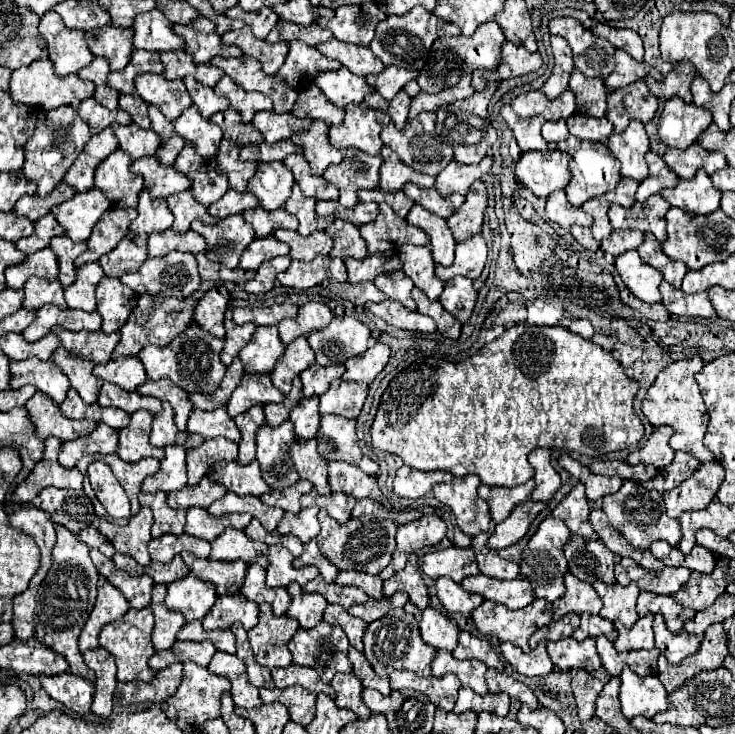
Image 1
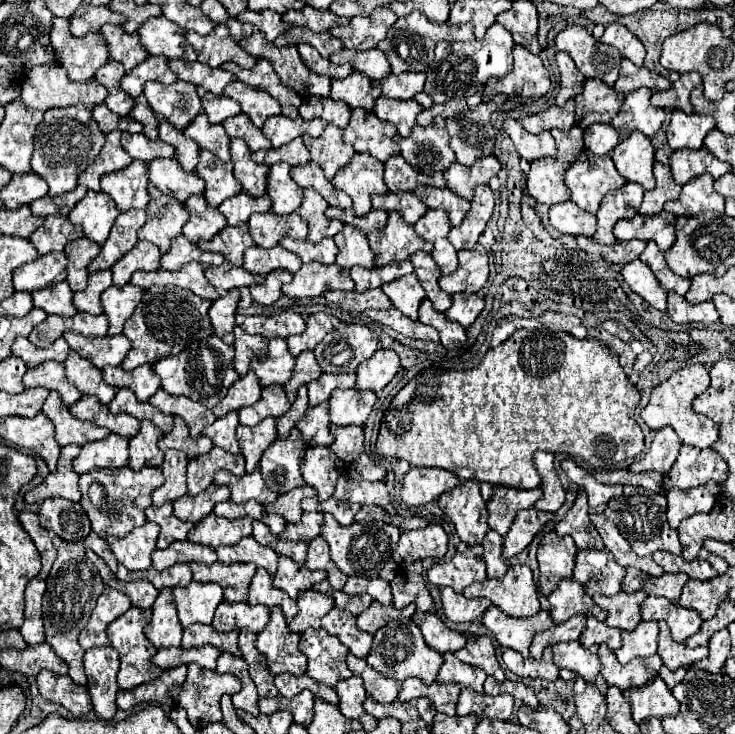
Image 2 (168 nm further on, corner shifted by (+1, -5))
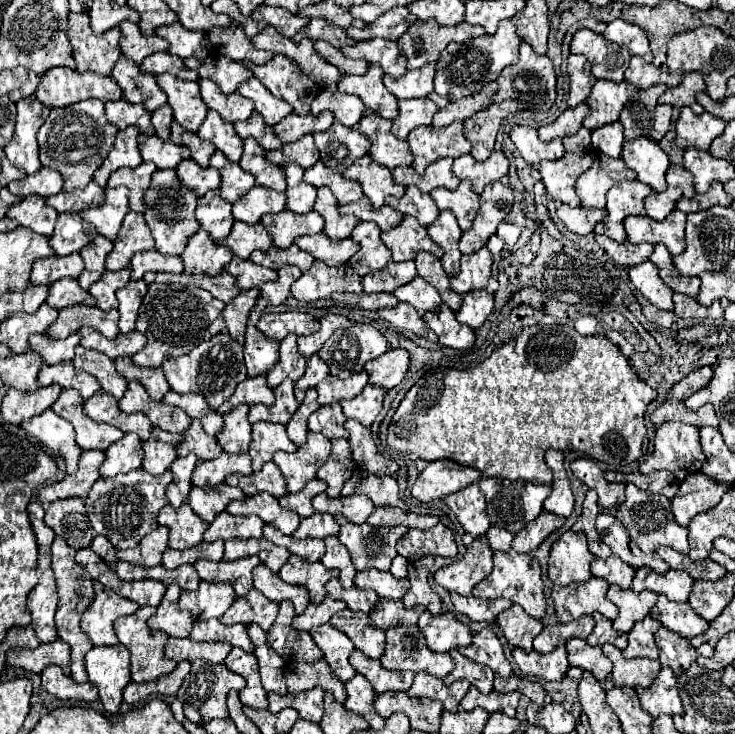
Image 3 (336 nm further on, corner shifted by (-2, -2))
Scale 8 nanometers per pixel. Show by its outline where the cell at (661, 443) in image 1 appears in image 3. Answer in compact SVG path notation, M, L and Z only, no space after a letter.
M666 422L658 426L654 452L640 464L642 474L650 474L654 470L668 470L678 480L684 476L698 472L704 456L700 456L698 430L692 424L682 422Z

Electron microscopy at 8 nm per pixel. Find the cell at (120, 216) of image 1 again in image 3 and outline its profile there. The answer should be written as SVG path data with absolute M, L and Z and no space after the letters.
M128 212L114 242L114 250L106 258L106 268L120 270L130 264L134 252L142 252L150 248L154 248L154 240L144 216L140 212Z

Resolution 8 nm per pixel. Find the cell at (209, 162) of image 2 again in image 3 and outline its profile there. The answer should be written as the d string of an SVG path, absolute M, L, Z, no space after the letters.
M216 150L210 158L210 166L220 172L220 196L228 202L236 202L254 186L254 176L242 170L238 162L226 160L226 156L220 150Z

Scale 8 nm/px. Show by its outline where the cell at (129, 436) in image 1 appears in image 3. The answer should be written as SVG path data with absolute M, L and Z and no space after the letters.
M154 428L150 438L144 442L144 460L142 468L150 474L162 474L166 472L172 462L176 460L176 444L182 440L182 434L164 432L160 428Z

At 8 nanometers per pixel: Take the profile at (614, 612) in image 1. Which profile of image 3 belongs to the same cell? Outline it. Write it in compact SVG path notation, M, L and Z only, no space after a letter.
M616 586L608 588L608 600L618 606L618 616L614 618L614 628L622 632L630 632L636 622L640 622L644 616L648 616L652 604L656 604L656 594L642 590L622 590Z

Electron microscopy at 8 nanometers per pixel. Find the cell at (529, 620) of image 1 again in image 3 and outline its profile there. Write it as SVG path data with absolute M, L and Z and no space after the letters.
M512 604L508 610L500 612L498 626L502 628L502 634L504 634L504 638L508 640L510 646L524 648L526 652L532 652L532 640L544 628L542 620L536 620L536 618L528 616L516 604Z

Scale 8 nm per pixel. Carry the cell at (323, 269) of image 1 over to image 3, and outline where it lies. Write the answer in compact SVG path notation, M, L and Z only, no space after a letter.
M316 260L312 268L292 284L290 290L296 300L312 302L328 298L332 292L362 292L362 284L360 276L348 264L328 268L324 262Z

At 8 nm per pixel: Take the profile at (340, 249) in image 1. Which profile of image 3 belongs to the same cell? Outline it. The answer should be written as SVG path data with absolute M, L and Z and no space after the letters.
M360 222L352 230L352 240L360 246L360 250L348 260L348 266L352 266L356 274L366 276L390 262L390 252L380 240L380 228L376 228L376 224Z

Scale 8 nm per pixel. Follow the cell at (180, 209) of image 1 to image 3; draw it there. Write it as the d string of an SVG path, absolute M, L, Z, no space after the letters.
M218 190L206 192L204 196L198 198L196 206L196 220L202 230L210 234L212 240L220 242L228 232L232 230L234 216L232 216L232 204L220 198Z

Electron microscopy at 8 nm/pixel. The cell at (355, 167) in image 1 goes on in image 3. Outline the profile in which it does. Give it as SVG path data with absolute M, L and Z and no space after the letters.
M368 154L346 168L344 176L348 180L356 180L362 186L362 192L370 200L372 208L382 208L386 196L404 196L404 186L396 184L392 172L386 166L372 162Z

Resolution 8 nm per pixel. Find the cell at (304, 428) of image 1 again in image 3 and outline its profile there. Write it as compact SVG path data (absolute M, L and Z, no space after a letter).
M326 404L320 406L312 416L310 416L310 424L308 428L312 432L320 432L324 434L328 440L332 438L348 438L348 432L344 428L344 414L342 414L342 406L336 404Z

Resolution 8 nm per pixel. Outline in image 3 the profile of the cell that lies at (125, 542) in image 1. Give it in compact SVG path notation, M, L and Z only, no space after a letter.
M158 526L156 530L152 530L148 536L144 536L136 548L130 550L118 550L118 560L126 560L130 564L138 564L138 566L158 566L162 552L168 548L168 528Z

